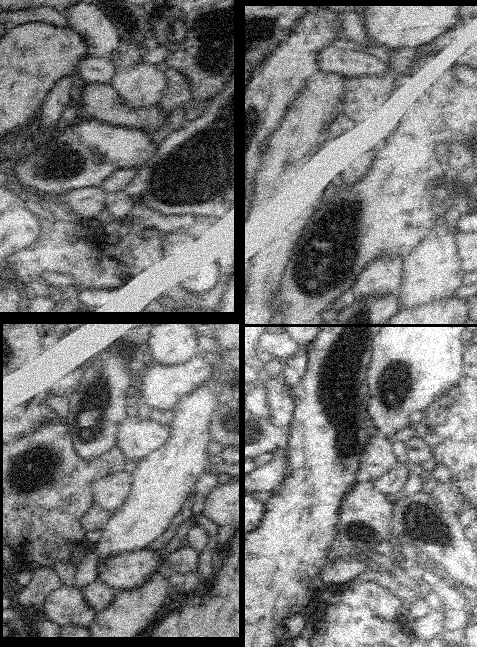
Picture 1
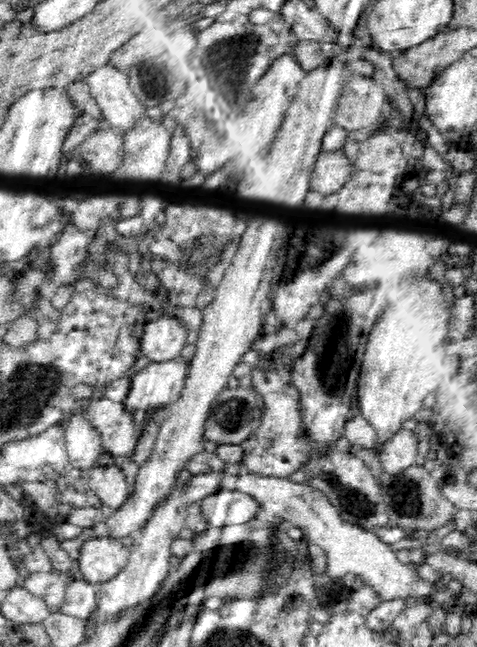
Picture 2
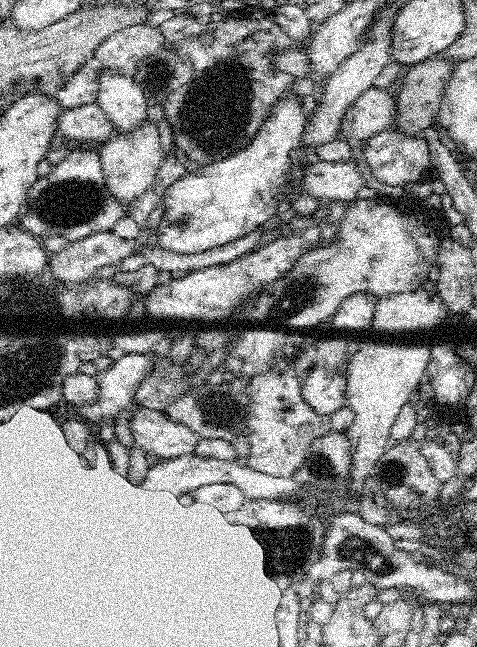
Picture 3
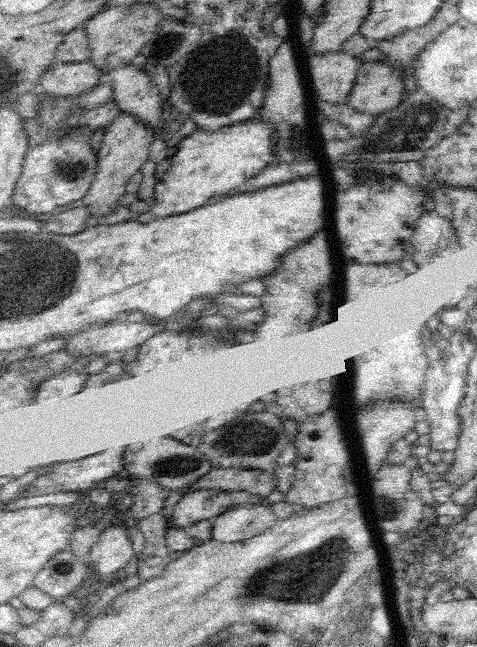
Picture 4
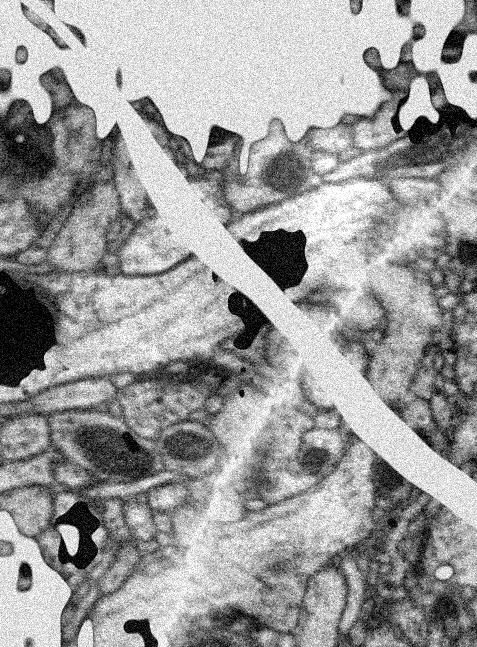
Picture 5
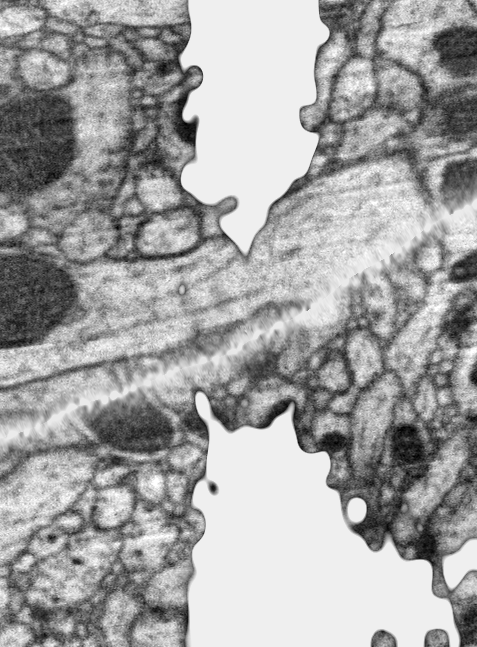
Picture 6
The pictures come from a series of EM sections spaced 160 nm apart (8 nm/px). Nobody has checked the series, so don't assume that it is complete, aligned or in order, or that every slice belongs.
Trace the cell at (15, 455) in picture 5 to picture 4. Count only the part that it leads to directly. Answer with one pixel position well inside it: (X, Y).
(64, 388)

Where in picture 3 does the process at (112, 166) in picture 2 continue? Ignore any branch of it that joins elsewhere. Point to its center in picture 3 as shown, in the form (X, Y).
(89, 123)

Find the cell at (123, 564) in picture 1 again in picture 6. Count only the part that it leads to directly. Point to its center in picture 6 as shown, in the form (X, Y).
(113, 507)

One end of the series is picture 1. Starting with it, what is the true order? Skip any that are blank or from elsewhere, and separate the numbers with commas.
1, 2, 3, 4, 5, 6

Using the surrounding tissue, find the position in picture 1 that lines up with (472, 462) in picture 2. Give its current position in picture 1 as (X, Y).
(476, 480)

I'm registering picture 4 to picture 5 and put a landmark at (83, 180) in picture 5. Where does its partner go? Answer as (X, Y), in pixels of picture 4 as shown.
(103, 139)

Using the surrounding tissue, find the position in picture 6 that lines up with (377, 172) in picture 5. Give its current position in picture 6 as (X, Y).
(372, 170)

